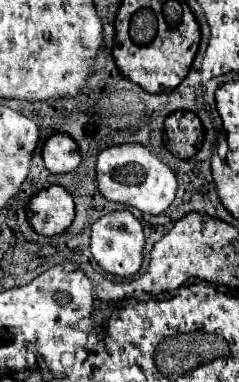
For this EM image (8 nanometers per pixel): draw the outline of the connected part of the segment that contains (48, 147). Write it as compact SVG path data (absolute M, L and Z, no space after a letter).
M52 134L42 146L42 158L46 170L52 174L72 172L80 164L78 144L68 134Z

